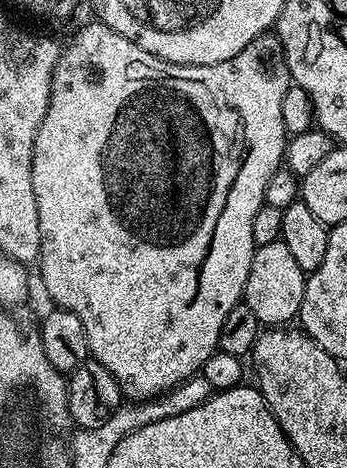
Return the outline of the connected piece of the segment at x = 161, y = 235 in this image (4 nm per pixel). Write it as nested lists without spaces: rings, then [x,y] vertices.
[[[91,21],[61,50],[60,60],[52,74],[50,101],[46,117],[34,141],[32,154],[32,180],[34,197],[38,203],[38,229],[40,230],[40,279],[61,311],[78,313],[86,329],[88,353],[98,360],[118,381],[121,396],[128,401],[157,399],[172,387],[185,383],[191,375],[203,368],[206,357],[218,350],[222,325],[230,309],[244,298],[246,277],[250,277],[250,261],[257,246],[250,225],[254,213],[263,207],[266,181],[282,166],[286,132],[282,121],[282,101],[290,86],[284,50],[275,33],[254,37],[242,53],[234,53],[226,61],[214,65],[182,65],[146,53],[134,41],[114,33],[105,23]]]

